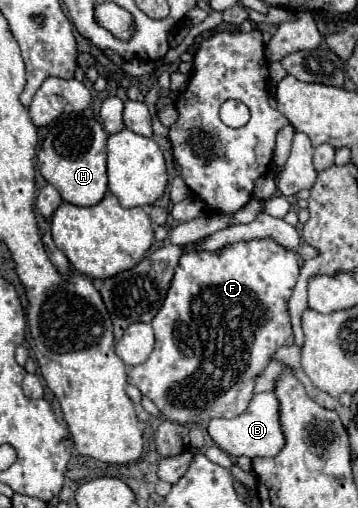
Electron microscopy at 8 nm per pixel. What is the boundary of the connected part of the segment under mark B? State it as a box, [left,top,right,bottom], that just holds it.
[207,393,285,459]

